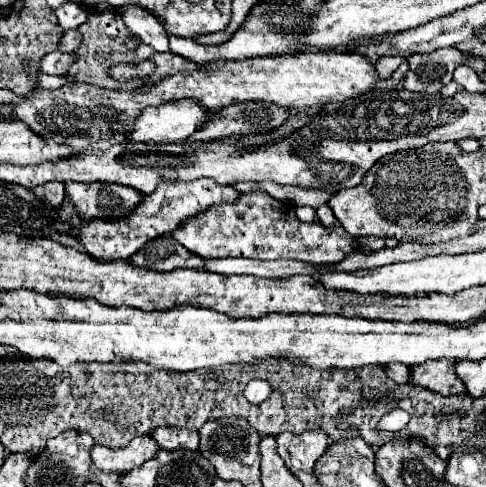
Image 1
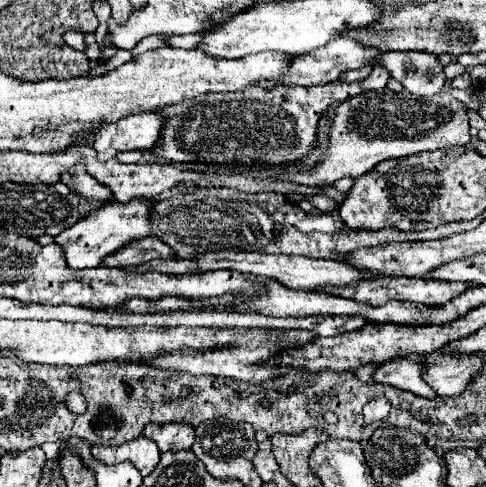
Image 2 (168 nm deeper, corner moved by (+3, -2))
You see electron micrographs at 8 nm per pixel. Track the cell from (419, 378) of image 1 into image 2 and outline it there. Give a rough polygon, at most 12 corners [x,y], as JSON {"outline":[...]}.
{"outline":[[393,358],[373,378],[423,398],[437,392],[423,380],[423,366]]}

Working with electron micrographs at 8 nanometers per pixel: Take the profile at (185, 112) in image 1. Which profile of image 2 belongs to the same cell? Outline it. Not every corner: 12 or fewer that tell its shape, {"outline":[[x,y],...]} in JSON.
{"outline":[[139,112],[105,124],[99,160],[159,142],[165,116]]}

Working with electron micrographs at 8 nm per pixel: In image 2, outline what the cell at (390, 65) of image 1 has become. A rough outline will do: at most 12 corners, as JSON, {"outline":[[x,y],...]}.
{"outline":[[391,74],[245,88],[161,112],[165,162],[283,164],[319,116]]}

